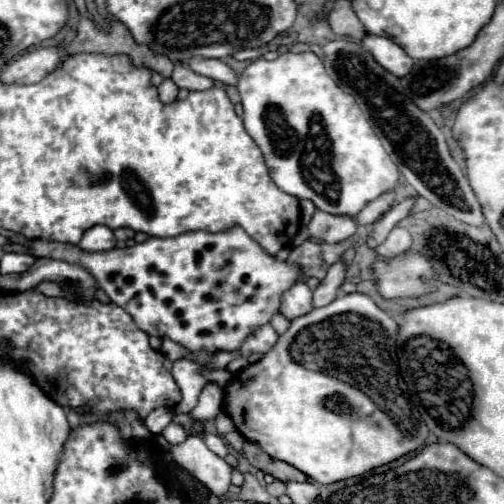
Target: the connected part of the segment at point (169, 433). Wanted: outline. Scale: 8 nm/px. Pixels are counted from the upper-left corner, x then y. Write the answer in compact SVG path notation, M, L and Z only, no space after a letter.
M170 423L164 431L162 431L162 435L166 437L166 441L168 441L171 445L176 445L181 443L186 439L186 431L184 431L184 427L182 425L176 425L176 423Z

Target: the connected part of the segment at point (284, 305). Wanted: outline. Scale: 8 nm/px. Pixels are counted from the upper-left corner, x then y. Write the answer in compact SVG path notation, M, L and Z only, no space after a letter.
M294 283L280 301L280 313L292 321L300 315L306 315L312 309L312 291L306 283Z

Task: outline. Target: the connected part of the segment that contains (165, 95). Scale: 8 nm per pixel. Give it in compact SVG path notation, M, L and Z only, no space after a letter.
M164 79L162 85L158 87L158 93L160 93L162 103L172 103L178 97L178 87L174 85L172 79Z

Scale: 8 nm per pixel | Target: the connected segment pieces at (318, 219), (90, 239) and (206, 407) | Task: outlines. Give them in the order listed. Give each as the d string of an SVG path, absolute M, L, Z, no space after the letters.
M316 209L306 231L308 231L308 235L318 237L326 243L338 243L338 241L344 241L350 235L354 235L356 227L358 225L350 215L332 215L332 213Z
M94 225L84 233L84 237L78 245L84 251L108 251L108 249L116 247L116 239L114 239L112 229L104 227L104 225Z
M208 383L200 393L198 405L192 409L192 417L196 421L214 419L222 411L222 403L224 403L224 389L218 383Z

